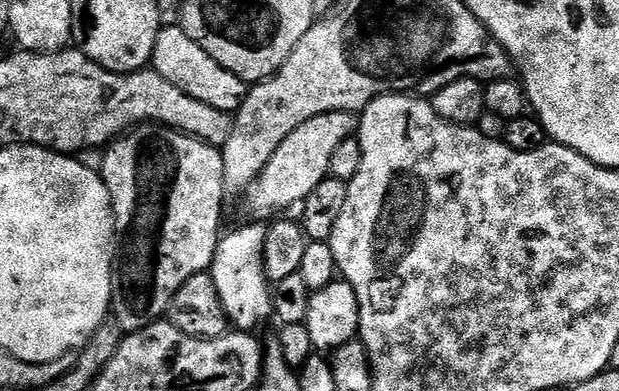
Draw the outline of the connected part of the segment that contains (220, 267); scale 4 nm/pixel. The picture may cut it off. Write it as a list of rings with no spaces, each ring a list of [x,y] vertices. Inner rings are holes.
[[[251,221],[241,229],[224,234],[217,242],[215,259],[209,268],[226,318],[241,331],[256,330],[255,327],[273,317],[272,290],[263,259],[267,229],[264,222]]]

